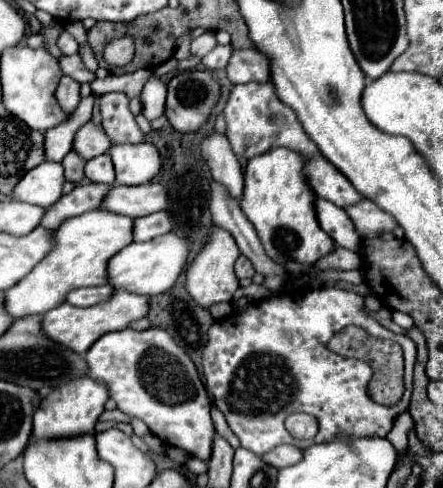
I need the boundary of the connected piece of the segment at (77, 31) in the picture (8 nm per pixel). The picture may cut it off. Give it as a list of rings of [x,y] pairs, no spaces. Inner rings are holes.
[[[70,22],[70,24],[66,24],[66,32],[70,32],[76,40],[78,40],[78,44],[84,44],[86,42],[86,28],[82,26],[82,22]]]

